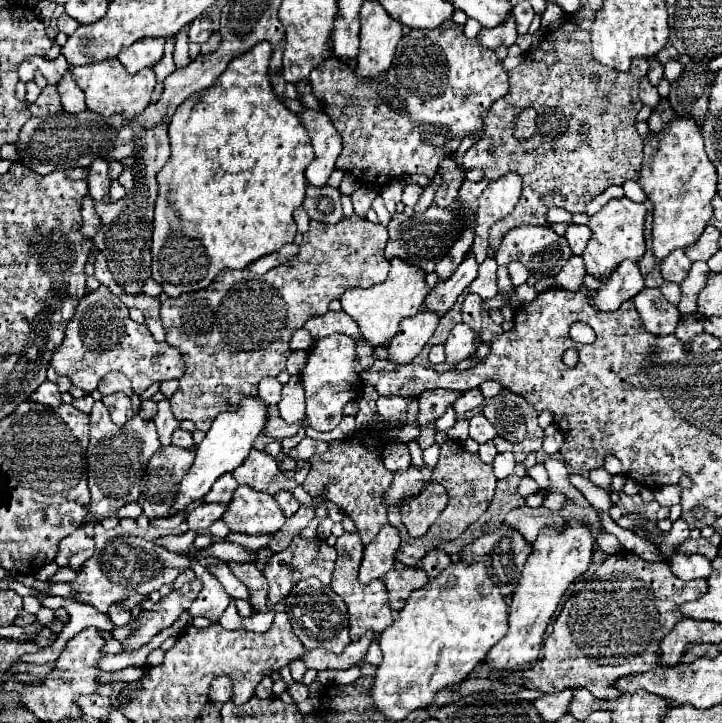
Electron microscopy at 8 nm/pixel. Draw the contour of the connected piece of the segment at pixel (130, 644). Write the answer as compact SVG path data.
M196 578L192 582L186 582L182 588L170 592L168 596L162 596L150 610L142 610L136 618L136 630L122 642L122 652L134 652L142 648L158 632L170 628L172 622L176 622L178 616L190 608L200 590L202 582Z

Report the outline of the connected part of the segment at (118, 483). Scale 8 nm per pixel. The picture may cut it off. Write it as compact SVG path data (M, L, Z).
M94 402L90 412L90 444L88 444L88 488L90 488L90 512L98 518L116 516L116 512L138 500L140 478L146 470L152 454L160 450L156 426L140 416L130 418L124 426L116 426L102 402Z

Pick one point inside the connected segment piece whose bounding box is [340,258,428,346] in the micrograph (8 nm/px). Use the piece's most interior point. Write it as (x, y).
(378, 311)

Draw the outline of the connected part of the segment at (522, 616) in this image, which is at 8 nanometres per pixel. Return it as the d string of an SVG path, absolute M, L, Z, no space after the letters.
M570 520L562 530L544 528L532 548L534 552L528 556L522 570L522 578L512 596L508 634L496 646L492 646L486 658L486 664L494 668L510 670L510 668L528 666L538 660L544 642L544 630L550 624L562 594L578 576L582 576L588 570L592 562L594 540L586 526Z

